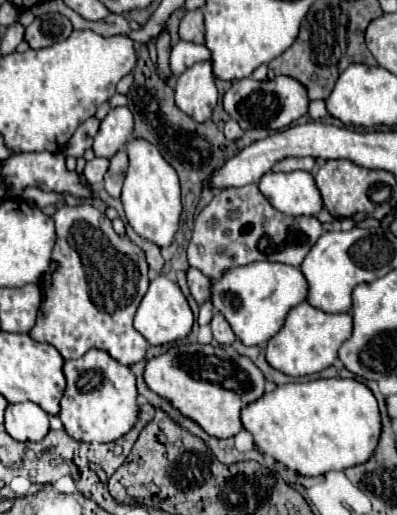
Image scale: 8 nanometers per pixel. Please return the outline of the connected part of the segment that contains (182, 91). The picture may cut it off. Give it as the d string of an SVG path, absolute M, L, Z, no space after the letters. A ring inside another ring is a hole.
M199 61L177 77L175 103L195 121L207 121L211 117L217 103L217 89L209 61Z

